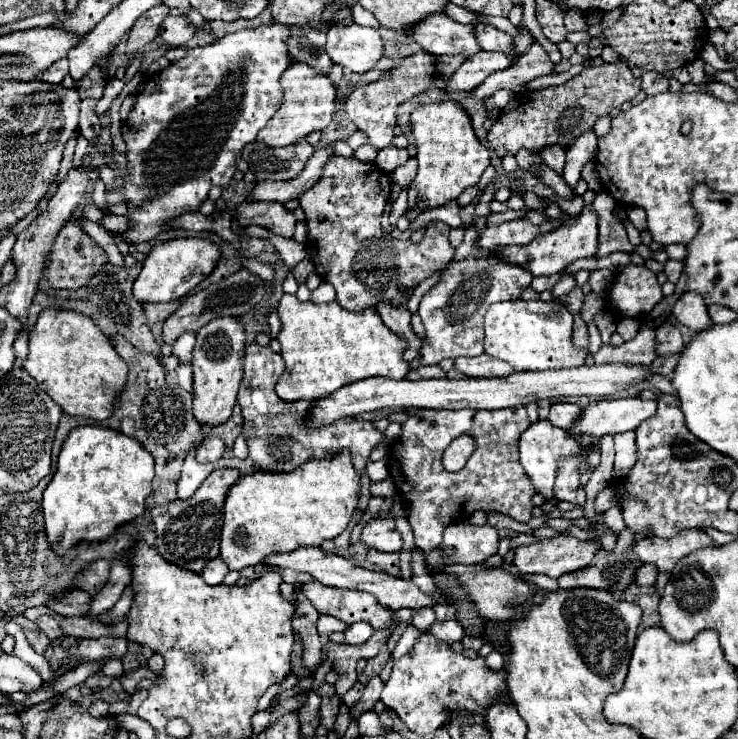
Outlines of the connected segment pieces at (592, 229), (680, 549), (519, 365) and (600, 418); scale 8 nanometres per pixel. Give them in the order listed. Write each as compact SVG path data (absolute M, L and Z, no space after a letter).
M588 190L584 194L584 212L578 216L578 220L572 226L560 226L558 230L552 230L544 236L534 238L530 244L526 246L510 246L510 248L496 248L496 256L500 260L506 260L508 264L518 264L522 268L526 268L532 276L552 276L558 274L560 270L564 270L568 264L572 264L578 258L590 258L596 254L598 248L598 218L596 214L590 210L590 202L594 200L596 194L592 194L592 190Z
M686 530L678 532L678 536L666 540L666 538L656 538L648 536L636 544L632 544L632 552L642 560L654 564L660 572L670 572L676 562L704 546L712 546L714 542L702 532L702 530Z
M508 300L492 304L484 316L484 352L508 362L514 366L516 372L522 370L560 370L560 368L574 368L582 366L584 358L588 356L586 350L578 350L572 346L572 314L560 302L542 302L542 300Z
M620 398L620 400L598 400L584 406L578 418L572 422L568 436L580 440L582 436L604 436L636 430L640 422L656 412L656 400Z

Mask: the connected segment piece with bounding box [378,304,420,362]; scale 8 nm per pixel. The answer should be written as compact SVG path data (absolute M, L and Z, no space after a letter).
M378 304L378 314L382 318L382 322L396 334L402 336L408 342L408 348L404 350L402 358L406 362L412 362L418 354L420 348L420 338L416 336L416 332L410 326L410 310L406 306L398 306L394 308L392 304Z

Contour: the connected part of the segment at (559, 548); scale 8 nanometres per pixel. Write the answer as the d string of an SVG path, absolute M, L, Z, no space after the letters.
M558 534L554 538L538 540L534 544L518 546L514 550L514 566L518 568L520 574L546 574L550 578L558 578L560 574L574 572L574 570L590 566L592 558L594 558L594 554L598 550L600 550L598 540L578 540L578 538L570 536L570 534Z

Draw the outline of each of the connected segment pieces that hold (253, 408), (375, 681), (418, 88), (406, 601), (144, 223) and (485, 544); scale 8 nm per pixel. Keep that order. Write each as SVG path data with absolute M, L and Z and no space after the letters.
M250 344L246 348L244 378L238 390L238 404L242 406L244 436L248 442L250 458L256 464L254 468L268 470L268 472L290 472L310 458L328 458L340 448L350 448L352 464L358 472L362 472L370 460L370 452L376 446L380 444L384 444L386 448L392 446L392 442L386 440L386 434L374 426L374 422L364 422L364 420L354 420L354 418L338 420L336 424L322 426L322 428L308 432L304 428L304 416L306 416L306 410L314 402L280 400L274 392L274 384L278 380L272 380L272 374L282 374L282 372L284 372L284 360L280 354L272 352L268 346L258 346L258 344Z
M374 676L374 678L366 684L362 698L360 698L354 706L350 706L350 718L352 718L352 720L358 720L362 712L366 712L366 710L372 710L372 708L374 708L374 704L376 704L376 702L378 702L378 698L380 698L382 686L384 686L384 682L382 682L382 678L380 678L380 676Z
M416 52L412 56L404 56L404 58L396 58L394 66L388 76L364 84L364 86L356 86L354 92L344 100L344 112L346 116L356 124L356 128L360 132L364 132L368 136L368 144L374 146L376 150L386 148L392 144L392 136L394 136L394 126L396 126L396 110L402 102L412 100L414 96L422 94L428 90L428 86L438 78L438 70L436 70L436 56L428 54L428 52Z
M296 548L294 552L284 552L284 554L274 554L274 556L266 556L266 560L262 560L264 564L270 566L278 566L278 568L292 568L296 572L306 572L310 574L314 580L326 584L326 586L334 586L334 588L348 588L348 590L364 590L370 592L372 596L378 598L378 602L382 606L388 606L392 610L400 610L400 608L424 608L424 606L432 606L434 598L426 596L420 592L420 588L416 584L408 584L398 576L390 576L386 572L374 572L374 570L366 570L356 566L350 558L338 556L338 554L330 554L324 552L322 548Z
M282 24L240 30L214 40L208 46L188 50L182 60L172 62L166 70L148 76L138 94L136 106L126 118L128 124L140 126L134 134L124 136L128 160L124 188L128 218L134 222L134 228L122 234L126 242L152 240L166 230L166 222L170 218L198 210L200 202L208 198L208 190L212 186L224 186L232 180L236 172L236 154L244 148L244 144L256 140L256 134L266 126L282 102L278 78L292 64L286 48L288 36L290 30Z
M468 520L448 524L442 544L426 554L428 566L444 564L480 564L498 552L498 530L490 524L474 526Z

